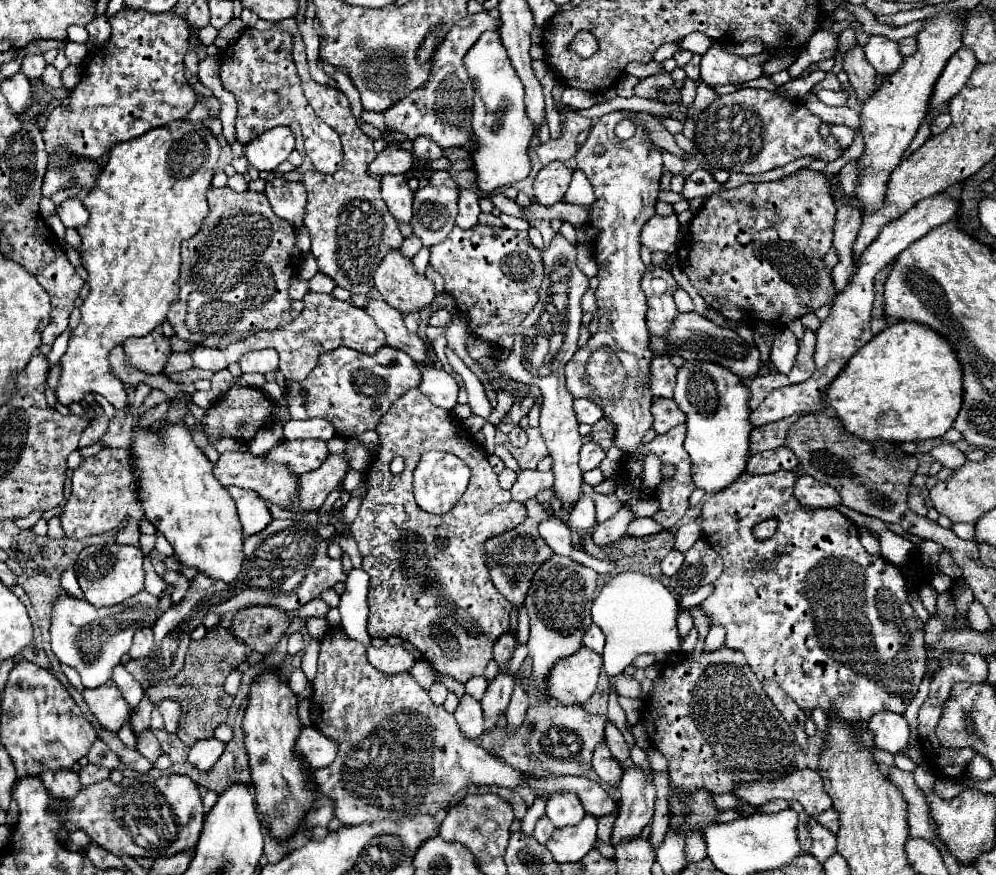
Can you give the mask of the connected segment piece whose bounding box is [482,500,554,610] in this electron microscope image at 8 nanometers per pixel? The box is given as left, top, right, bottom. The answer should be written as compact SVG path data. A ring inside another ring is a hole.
M528 500L526 502L526 510L528 510L528 518L516 526L512 532L504 532L500 536L488 538L484 542L484 562L488 566L490 572L490 580L496 586L496 590L512 604L512 608L520 610L520 606L524 604L526 592L530 588L532 576L534 572L554 556L552 548L544 542L544 538L538 534L538 524L544 520L554 518L554 514L550 514L538 500Z

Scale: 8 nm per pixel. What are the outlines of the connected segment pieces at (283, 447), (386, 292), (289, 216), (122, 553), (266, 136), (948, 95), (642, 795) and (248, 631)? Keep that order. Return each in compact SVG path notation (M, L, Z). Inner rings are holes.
M296 440L296 442L280 442L272 450L266 452L268 462L286 464L292 474L300 476L304 472L316 470L328 456L326 442L322 440Z
M388 252L374 274L374 286L382 298L402 316L424 310L436 296L432 282L416 274L412 260L400 252Z
M268 180L264 194L268 196L276 216L284 218L294 228L304 226L304 214L306 214L308 196L306 196L304 186L300 182Z
M110 544L110 546L86 546L84 552L80 552L74 572L80 582L80 588L88 602L96 606L112 606L128 596L134 596L144 588L144 554L138 546L122 546L122 544Z
M276 126L270 132L260 134L252 144L246 146L248 162L262 170L272 172L278 164L282 164L288 154L294 150L294 134L288 126Z
M960 48L946 64L944 72L940 74L940 78L934 84L934 92L930 96L930 104L928 104L928 114L938 112L944 104L948 104L968 82L970 74L974 72L978 60L972 56L972 52L968 52L968 48Z
M626 768L620 780L620 792L620 812L612 830L612 846L620 838L636 838L654 814L656 786L644 768Z
M250 606L240 610L232 620L232 632L256 652L268 654L274 650L280 636L286 632L290 616L278 608Z

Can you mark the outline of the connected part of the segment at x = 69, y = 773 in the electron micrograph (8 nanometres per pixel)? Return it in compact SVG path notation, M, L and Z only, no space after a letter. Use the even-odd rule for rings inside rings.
M60 770L60 772L42 772L40 774L44 786L62 800L70 800L74 798L82 784L80 784L80 776L74 770Z

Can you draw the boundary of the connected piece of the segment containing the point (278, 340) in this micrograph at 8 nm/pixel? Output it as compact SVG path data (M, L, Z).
M308 292L304 296L304 310L300 312L298 318L294 318L292 322L288 322L282 328L276 330L264 330L264 332L256 332L246 336L244 340L230 344L228 348L190 348L188 354L194 360L194 368L202 368L202 370L224 370L228 368L228 364L238 362L240 356L244 356L246 352L254 352L260 348L274 348L280 354L280 372L286 376L286 380L304 380L304 376L308 376L308 372L316 366L318 356L322 352L334 350L338 346L348 346L354 348L358 352L376 352L376 348L384 346L384 334L376 328L374 320L362 310L356 308L348 302L336 300L330 294L316 294L316 292Z

